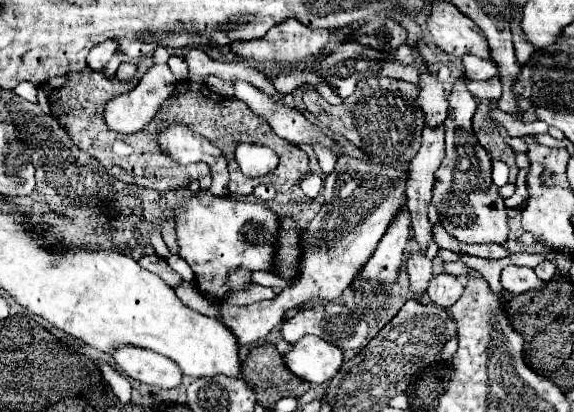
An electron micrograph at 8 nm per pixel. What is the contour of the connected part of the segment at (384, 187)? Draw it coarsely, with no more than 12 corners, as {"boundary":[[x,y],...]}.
{"boundary":[[339,156],[301,234],[301,276],[223,302],[239,346],[297,304],[339,298],[405,202],[395,170]]}

